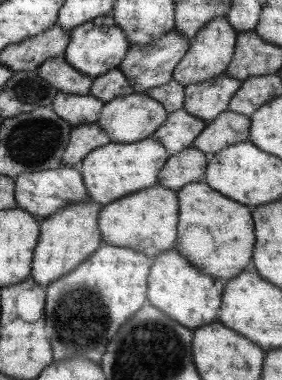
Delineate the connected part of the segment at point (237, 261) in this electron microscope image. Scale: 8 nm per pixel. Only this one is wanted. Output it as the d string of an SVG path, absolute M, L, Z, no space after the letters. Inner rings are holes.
M204 181L183 185L176 191L176 195L178 239L175 241L176 245L174 248L178 249L178 253L184 259L194 263L194 267L198 267L201 273L205 273L210 278L220 277L218 280L228 281L230 277L238 275L238 271L242 271L250 263L252 245L254 245L250 211L244 205L234 203L234 200L230 200L226 196L222 196L220 193L212 190ZM188 227L202 227L202 229L206 229L206 233L212 239L212 251L180 251L180 243L182 243L184 233L186 233Z

